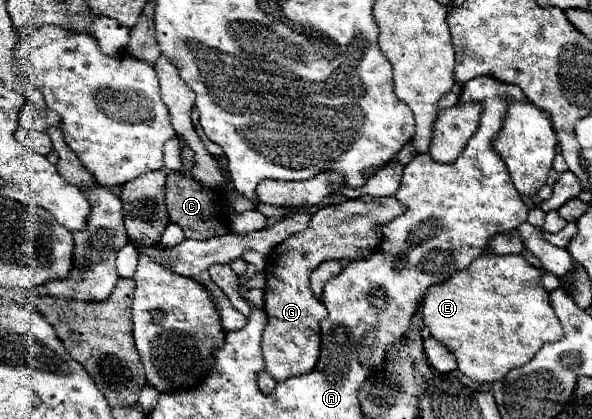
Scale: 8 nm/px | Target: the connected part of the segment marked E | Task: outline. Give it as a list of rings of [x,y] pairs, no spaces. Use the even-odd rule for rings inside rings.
[[[486,253],[472,267],[454,273],[450,279],[430,287],[424,295],[424,325],[456,359],[458,371],[478,385],[502,381],[510,369],[526,365],[548,341],[564,337],[562,325],[550,307],[548,291],[542,287],[542,269],[530,265],[522,255]]]

